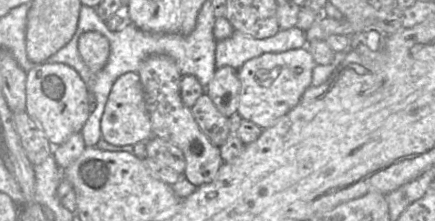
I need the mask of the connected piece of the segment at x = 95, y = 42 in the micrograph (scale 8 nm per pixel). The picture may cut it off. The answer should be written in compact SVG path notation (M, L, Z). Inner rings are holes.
M88 31L78 39L78 52L92 74L97 74L110 55L108 40L100 33Z

